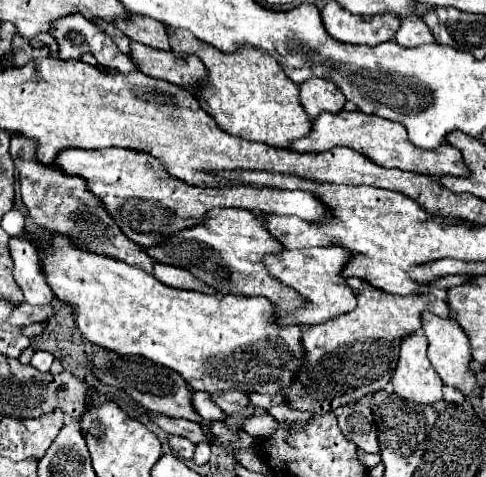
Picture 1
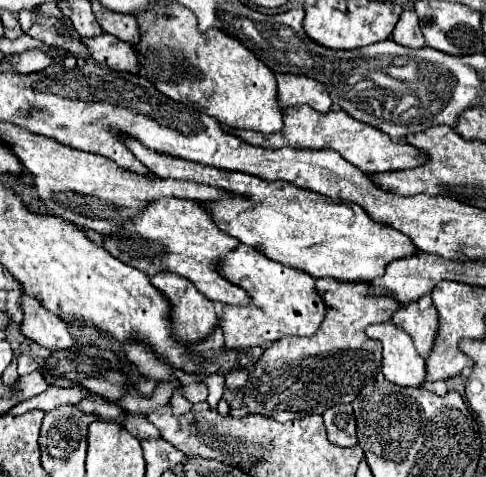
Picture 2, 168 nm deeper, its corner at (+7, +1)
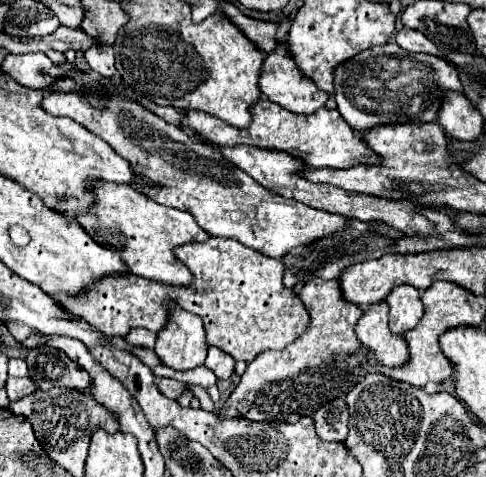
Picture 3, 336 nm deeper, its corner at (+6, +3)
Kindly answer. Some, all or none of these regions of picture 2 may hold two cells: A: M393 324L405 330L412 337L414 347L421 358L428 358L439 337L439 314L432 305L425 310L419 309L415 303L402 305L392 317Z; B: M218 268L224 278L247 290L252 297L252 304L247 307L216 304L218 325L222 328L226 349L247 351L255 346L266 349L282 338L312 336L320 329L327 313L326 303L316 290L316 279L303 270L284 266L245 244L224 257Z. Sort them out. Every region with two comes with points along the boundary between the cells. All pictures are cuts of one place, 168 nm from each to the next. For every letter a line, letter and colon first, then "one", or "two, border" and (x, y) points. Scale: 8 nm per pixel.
A: one
B: one

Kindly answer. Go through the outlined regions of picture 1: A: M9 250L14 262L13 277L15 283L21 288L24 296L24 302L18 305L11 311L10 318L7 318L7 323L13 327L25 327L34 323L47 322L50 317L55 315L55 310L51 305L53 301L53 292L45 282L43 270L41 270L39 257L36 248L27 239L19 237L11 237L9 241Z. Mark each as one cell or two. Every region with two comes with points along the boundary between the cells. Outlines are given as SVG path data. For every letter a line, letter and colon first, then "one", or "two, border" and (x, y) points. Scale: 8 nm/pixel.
A: two, border (24, 302), (34, 305), (50, 305)

